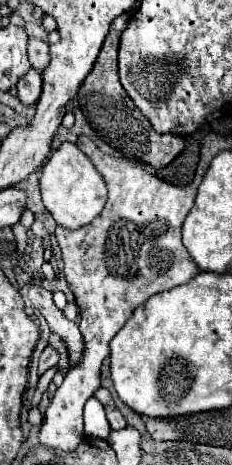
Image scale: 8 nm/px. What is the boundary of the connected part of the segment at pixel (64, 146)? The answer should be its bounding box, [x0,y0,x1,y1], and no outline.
[39,141,107,229]

